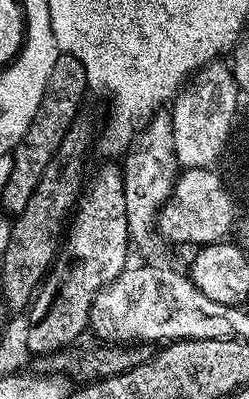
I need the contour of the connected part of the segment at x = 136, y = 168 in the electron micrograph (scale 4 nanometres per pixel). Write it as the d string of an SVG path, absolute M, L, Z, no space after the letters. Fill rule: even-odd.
M160 111L135 134L135 140L126 150L127 163L123 163L123 190L127 212L127 232L130 240L147 241L155 237L156 221L164 204L170 199L181 166L177 159L177 147L173 147L173 123L170 112Z

